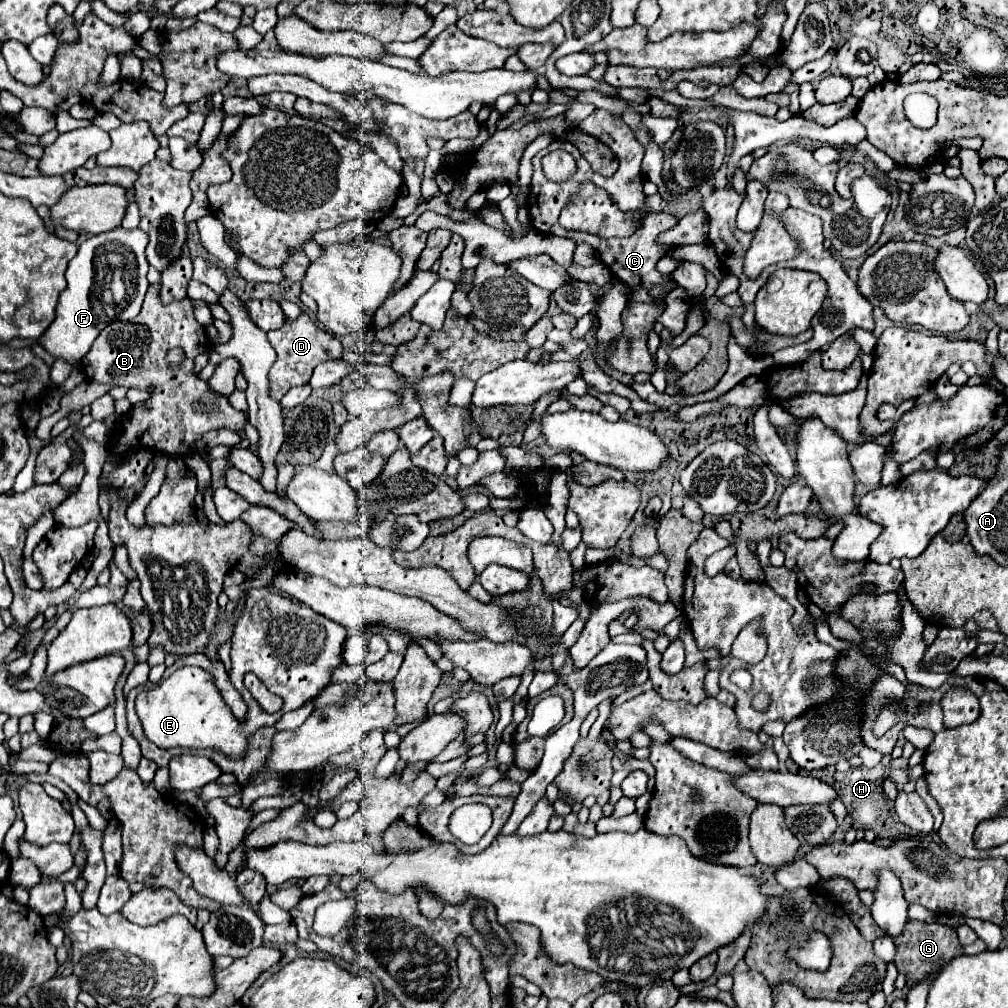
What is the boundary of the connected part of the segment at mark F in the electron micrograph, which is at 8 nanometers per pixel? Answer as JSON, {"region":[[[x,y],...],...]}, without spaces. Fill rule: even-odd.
{"region":[[[118,226],[110,232],[88,236],[68,264],[68,288],[60,294],[54,322],[38,342],[56,358],[62,356],[72,364],[78,364],[104,326],[116,320],[136,318],[148,292],[148,260],[144,254],[146,244],[148,234],[140,228],[126,230]]]}

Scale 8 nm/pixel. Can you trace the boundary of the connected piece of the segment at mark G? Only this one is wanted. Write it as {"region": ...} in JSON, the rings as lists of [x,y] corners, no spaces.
{"region":[[[910,920],[904,928],[904,932],[894,938],[896,942],[896,958],[894,964],[898,968],[898,972],[906,974],[906,986],[908,990],[912,990],[912,986],[928,980],[934,972],[938,972],[942,966],[946,966],[946,962],[950,962],[954,956],[962,954],[962,944],[958,940],[958,934],[954,928],[940,924],[940,922],[918,922],[918,920]]]}

